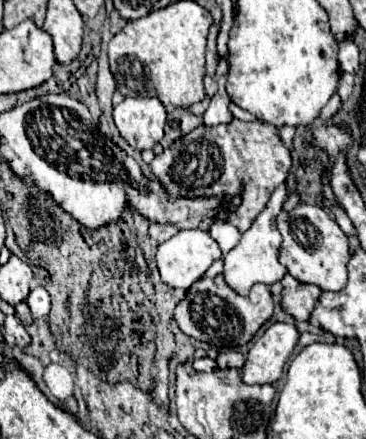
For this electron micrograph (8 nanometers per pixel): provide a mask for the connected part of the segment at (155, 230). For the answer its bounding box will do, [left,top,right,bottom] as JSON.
[150,222,180,242]

